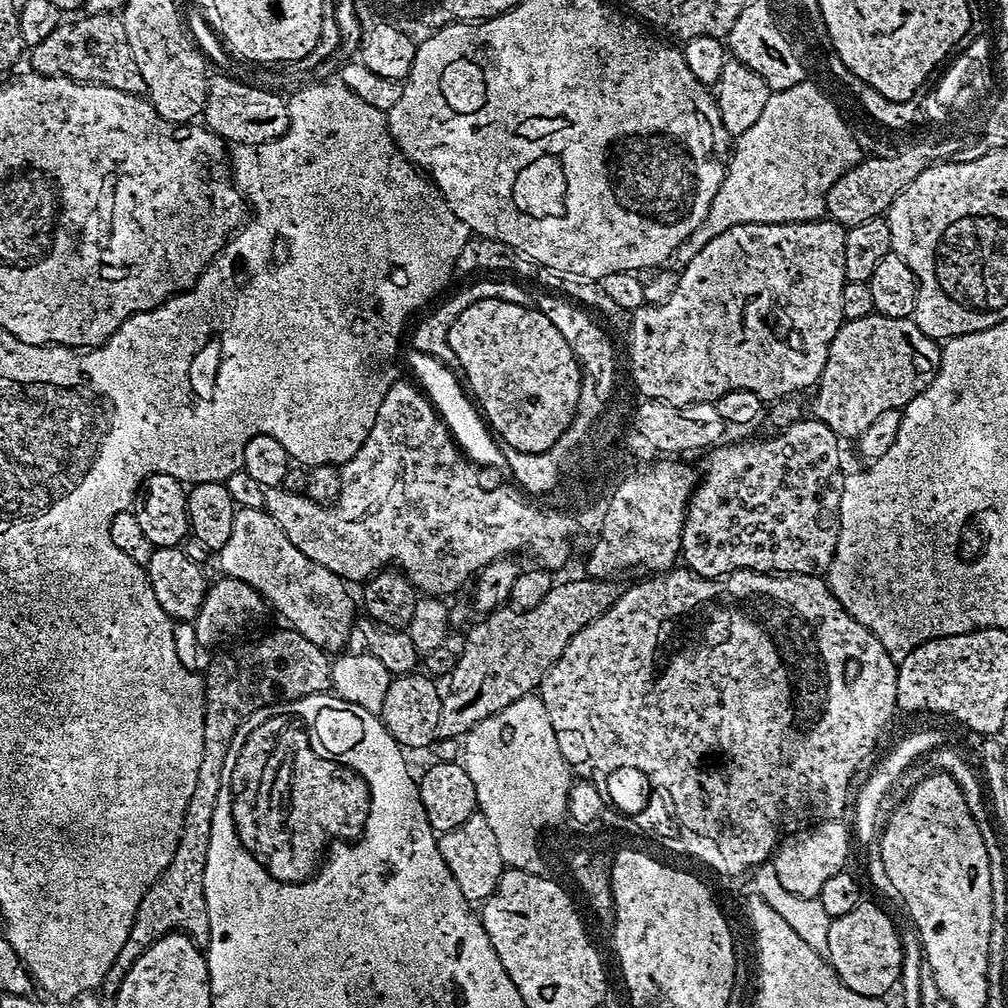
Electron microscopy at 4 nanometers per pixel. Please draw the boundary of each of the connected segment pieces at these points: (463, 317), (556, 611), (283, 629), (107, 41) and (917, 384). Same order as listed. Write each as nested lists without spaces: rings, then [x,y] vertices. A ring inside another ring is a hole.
[[[505,300],[476,301],[455,319],[448,344],[484,420],[505,445],[524,452],[548,451],[569,428],[578,410],[582,364],[557,327],[535,306]]]
[[[583,579],[553,583],[538,606],[525,612],[511,606],[498,608],[467,629],[464,649],[459,649],[452,675],[446,680],[446,691],[440,697],[439,739],[463,738],[482,718],[506,710],[518,698],[533,695],[562,650],[566,650],[570,638],[614,606],[622,591],[619,579]]]
[[[280,626],[277,632],[268,632],[257,640],[248,639],[241,639],[223,650],[213,651],[208,673],[203,673],[204,726],[198,782],[194,782],[194,794],[190,794],[190,802],[182,818],[182,830],[174,858],[170,858],[170,866],[166,866],[166,870],[153,882],[148,895],[142,898],[132,929],[126,938],[126,946],[118,950],[118,958],[106,974],[102,985],[105,997],[115,997],[130,966],[134,966],[138,957],[147,948],[154,946],[158,938],[169,936],[171,932],[183,932],[195,944],[207,945],[210,914],[204,889],[206,854],[210,850],[210,826],[214,822],[214,806],[222,782],[222,766],[226,762],[226,750],[230,750],[230,742],[234,734],[238,734],[238,726],[242,726],[250,714],[271,704],[285,704],[306,698],[310,694],[332,692],[332,660],[329,653],[314,646],[310,638],[287,626]]]
[[[89,12],[77,20],[62,22],[38,46],[30,49],[31,71],[42,76],[71,76],[93,84],[105,84],[123,92],[145,91],[144,79],[134,62],[134,50],[126,38],[123,19],[114,12]]]
[[[873,314],[845,320],[830,346],[826,366],[815,385],[811,415],[826,422],[841,438],[859,438],[874,418],[886,410],[906,407],[936,376],[941,345],[922,330],[915,319],[886,318]]]

